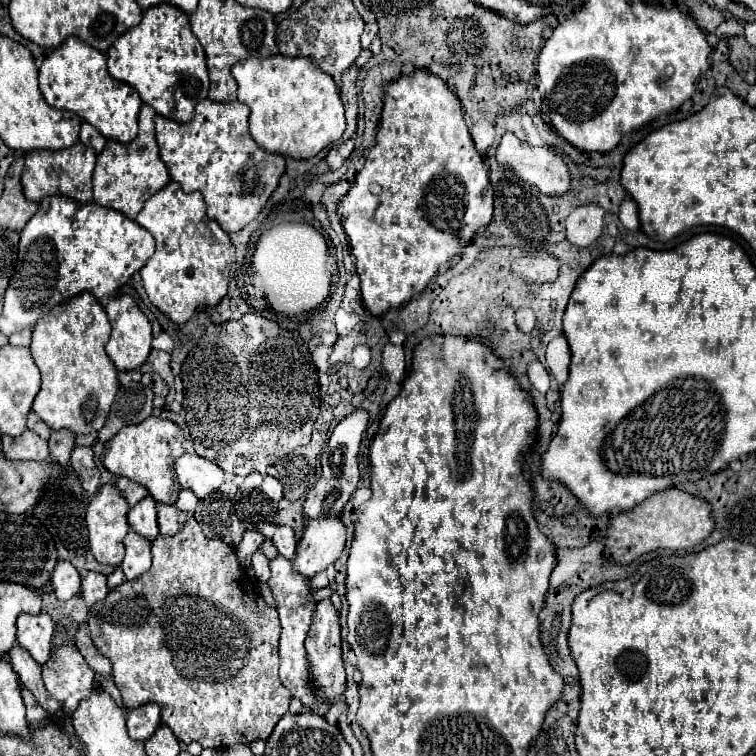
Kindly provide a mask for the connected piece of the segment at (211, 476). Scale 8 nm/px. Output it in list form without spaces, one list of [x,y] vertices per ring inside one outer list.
[[[190,452],[176,460],[174,470],[180,486],[192,490],[198,500],[206,500],[210,494],[218,492],[220,486],[226,482],[226,472],[222,472],[210,460],[204,460]]]

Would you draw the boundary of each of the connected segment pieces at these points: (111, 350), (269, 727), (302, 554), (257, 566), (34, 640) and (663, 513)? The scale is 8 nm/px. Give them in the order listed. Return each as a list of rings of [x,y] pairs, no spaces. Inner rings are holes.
[[[128,294],[118,296],[118,298],[112,298],[106,304],[104,310],[106,310],[108,320],[110,320],[110,326],[112,326],[112,336],[110,336],[108,344],[106,344],[106,352],[108,352],[110,360],[114,362],[116,370],[118,372],[130,372],[130,370],[140,368],[148,360],[150,342],[152,342],[152,328],[150,328],[148,318],[138,308],[138,304],[134,302],[134,298],[128,296]]]
[[[194,518],[184,524],[180,534],[158,536],[152,542],[152,568],[138,580],[120,584],[104,600],[96,602],[88,628],[98,652],[112,662],[112,678],[124,706],[132,710],[156,702],[162,710],[162,722],[184,744],[198,742],[202,748],[224,750],[240,742],[268,740],[278,720],[288,712],[292,696],[278,678],[280,622],[276,610],[268,608],[256,588],[244,578],[236,550],[222,540],[208,540]],[[178,618],[184,618],[182,630],[176,630],[174,620]],[[222,646],[232,650],[230,656],[224,658]]]
[[[340,518],[336,520],[310,520],[298,542],[296,556],[292,558],[294,572],[304,578],[326,570],[334,564],[346,544],[346,528]]]
[[[254,552],[254,556],[252,556],[252,570],[254,570],[254,574],[256,574],[256,578],[260,582],[266,582],[270,578],[268,558],[262,552]]]
[[[40,612],[38,616],[20,614],[16,620],[16,628],[18,628],[18,636],[16,636],[18,644],[26,648],[38,664],[46,664],[56,628],[52,618],[46,612]]]
[[[676,488],[654,492],[644,502],[636,504],[636,508],[614,514],[610,518],[604,538],[604,556],[608,554],[616,564],[628,566],[640,556],[654,552],[658,548],[670,548],[670,550],[692,548],[702,540],[706,540],[712,528],[714,524],[710,516],[710,504],[706,500]]]

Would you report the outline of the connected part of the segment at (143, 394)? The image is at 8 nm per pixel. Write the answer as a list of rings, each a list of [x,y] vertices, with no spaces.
[[[132,382],[128,388],[120,388],[116,400],[112,404],[110,416],[104,428],[98,432],[100,442],[108,442],[112,436],[120,432],[120,428],[128,424],[138,424],[152,414],[154,394],[148,392],[140,382]]]

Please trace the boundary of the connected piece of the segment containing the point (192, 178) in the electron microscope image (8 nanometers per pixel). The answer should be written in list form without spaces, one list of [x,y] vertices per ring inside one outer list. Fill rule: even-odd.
[[[202,100],[194,110],[192,122],[188,124],[180,124],[164,116],[154,118],[160,158],[166,164],[170,178],[178,182],[184,192],[200,192],[206,202],[206,216],[218,222],[228,234],[240,232],[246,224],[250,224],[260,214],[260,210],[266,206],[268,198],[276,190],[280,176],[284,174],[284,156],[270,154],[252,140],[248,132],[248,116],[250,116],[250,108],[246,108],[246,104],[240,104],[238,100],[228,104]]]

